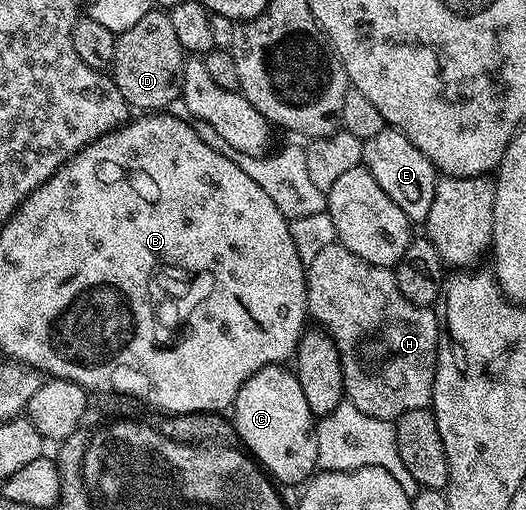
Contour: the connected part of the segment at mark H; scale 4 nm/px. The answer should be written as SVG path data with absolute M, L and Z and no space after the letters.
M332 242L325 246L317 256L313 258L313 262L305 265L307 269L307 310L312 321L316 320L318 327L326 332L328 336L333 338L333 342L339 351L341 358L341 370L343 371L343 390L346 399L353 406L357 406L357 410L361 410L365 414L369 414L378 420L390 420L392 422L399 419L401 414L405 414L409 410L417 410L418 408L427 408L431 403L431 395L433 394L433 382L435 381L435 364L439 360L439 338L441 335L441 320L438 315L431 313L430 307L422 304L414 304L409 302L409 298L405 298L405 294L401 294L401 290L397 286L397 278L391 268L382 268L376 264L365 262L361 258L357 258L357 254L353 254L344 244Z

